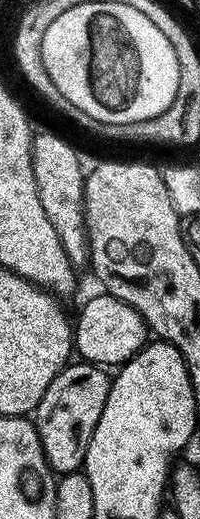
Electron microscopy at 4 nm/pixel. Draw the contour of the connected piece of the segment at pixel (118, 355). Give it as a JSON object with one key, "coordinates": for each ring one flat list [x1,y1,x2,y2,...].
{"coordinates":[[100,293,94,295,74,318,74,350,83,361,91,362,93,366,116,368,144,349,150,331,138,311,110,293]]}

